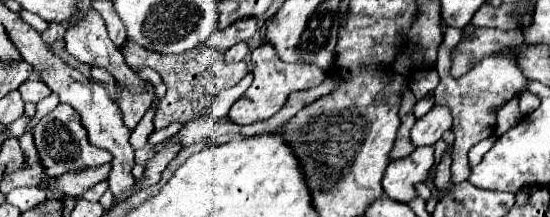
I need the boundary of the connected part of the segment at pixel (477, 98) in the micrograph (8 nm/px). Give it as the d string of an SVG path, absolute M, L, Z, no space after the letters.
M447 26L443 42L437 53L436 71L439 71L441 83L435 89L435 103L451 107L453 113L453 131L455 131L455 145L453 145L453 163L451 163L451 175L453 183L467 181L471 175L471 165L467 159L467 151L479 143L481 139L487 139L495 131L495 117L491 115L491 107L505 105L517 91L521 91L527 85L527 77L523 75L517 55L515 53L493 53L485 59L481 59L469 73L465 73L459 79L451 79L450 54L461 40L461 30Z

